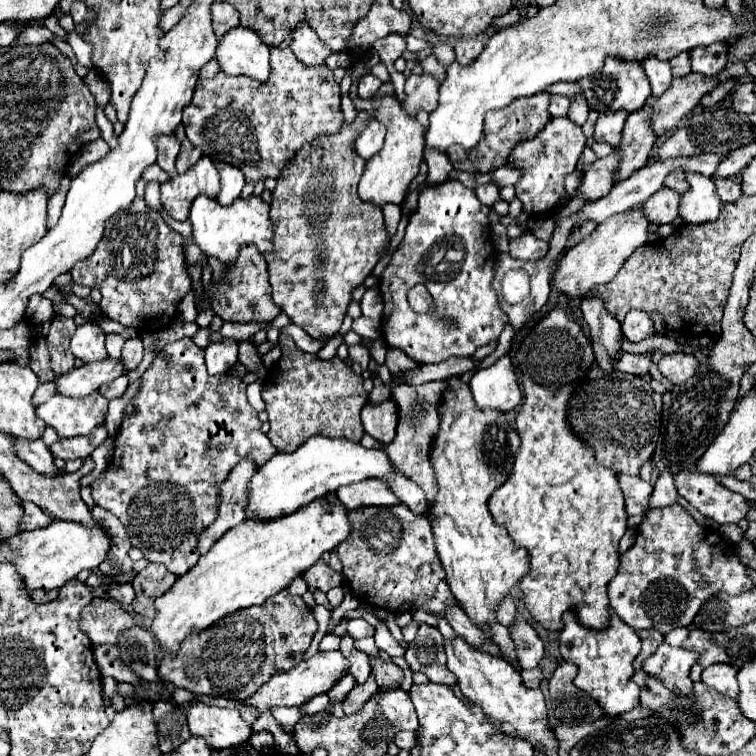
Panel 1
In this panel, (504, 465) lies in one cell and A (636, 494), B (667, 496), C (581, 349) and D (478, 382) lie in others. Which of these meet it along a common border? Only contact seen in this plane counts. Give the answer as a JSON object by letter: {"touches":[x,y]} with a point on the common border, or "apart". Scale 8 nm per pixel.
{"A":"apart","B":"apart","C":{"touches":[503,526]},"D":{"touches":[478,405]}}

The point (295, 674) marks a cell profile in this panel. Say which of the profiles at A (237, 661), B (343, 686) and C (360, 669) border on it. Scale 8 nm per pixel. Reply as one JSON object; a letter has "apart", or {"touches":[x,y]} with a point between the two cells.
{"A":{"touches":[270,678]},"B":{"touches":[334,685]},"C":{"touches":[345,658]}}

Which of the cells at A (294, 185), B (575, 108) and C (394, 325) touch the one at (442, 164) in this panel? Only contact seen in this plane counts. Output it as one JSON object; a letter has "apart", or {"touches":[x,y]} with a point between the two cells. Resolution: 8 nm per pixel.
{"A":"apart","B":"apart","C":{"touches":[439,183]}}

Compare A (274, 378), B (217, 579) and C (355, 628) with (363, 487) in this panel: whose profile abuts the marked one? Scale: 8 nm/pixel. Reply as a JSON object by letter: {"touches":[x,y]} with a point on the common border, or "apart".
{"A":"apart","B":{"touches":[343,504]},"C":"apart"}

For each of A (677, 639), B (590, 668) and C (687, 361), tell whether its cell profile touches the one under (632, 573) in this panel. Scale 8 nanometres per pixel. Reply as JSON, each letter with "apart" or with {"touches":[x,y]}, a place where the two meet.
{"A":{"touches":[674,628]},"B":{"touches":[622,621]},"C":"apart"}

